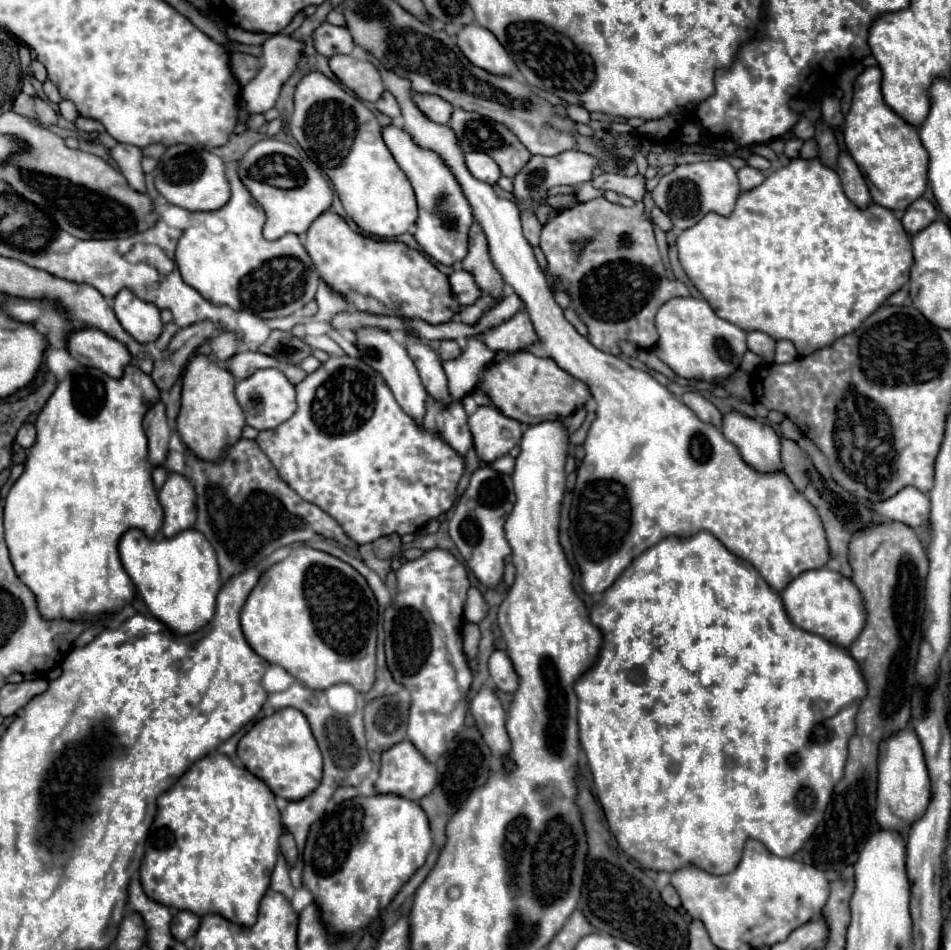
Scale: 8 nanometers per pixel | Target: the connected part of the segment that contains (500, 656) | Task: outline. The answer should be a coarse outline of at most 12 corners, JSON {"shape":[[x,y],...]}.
{"shape":[[504,650],[488,662],[498,690],[516,692],[518,674]]}

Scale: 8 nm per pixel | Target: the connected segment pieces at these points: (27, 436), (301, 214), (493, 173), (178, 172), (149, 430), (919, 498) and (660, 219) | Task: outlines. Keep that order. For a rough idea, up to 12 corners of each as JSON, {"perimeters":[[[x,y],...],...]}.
{"perimeters":[[[22,424],[16,442],[28,450],[36,442],[34,424]],[[264,154],[240,162],[240,180],[266,212],[264,236],[304,234],[332,206],[320,170],[300,188],[282,190],[250,176]],[[468,152],[466,166],[482,182],[496,184],[498,164],[484,152]],[[170,146],[156,190],[186,210],[230,200],[224,162],[204,148]],[[156,402],[144,418],[148,462],[162,466],[168,456],[170,426],[164,402]],[[916,488],[872,506],[910,528],[928,524],[930,500]],[[652,208],[652,222],[668,232],[672,228],[670,218],[660,210]]]}

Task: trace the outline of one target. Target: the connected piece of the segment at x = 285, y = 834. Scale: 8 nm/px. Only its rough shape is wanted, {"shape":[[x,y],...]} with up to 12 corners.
{"shape":[[282,828],[280,850],[288,864],[298,858],[296,842],[286,828]]}

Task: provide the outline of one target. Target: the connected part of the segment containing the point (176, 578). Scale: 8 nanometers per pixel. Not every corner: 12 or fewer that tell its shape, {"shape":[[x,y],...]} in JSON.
{"shape":[[190,528],[118,550],[150,614],[174,634],[212,620],[222,580]]}

